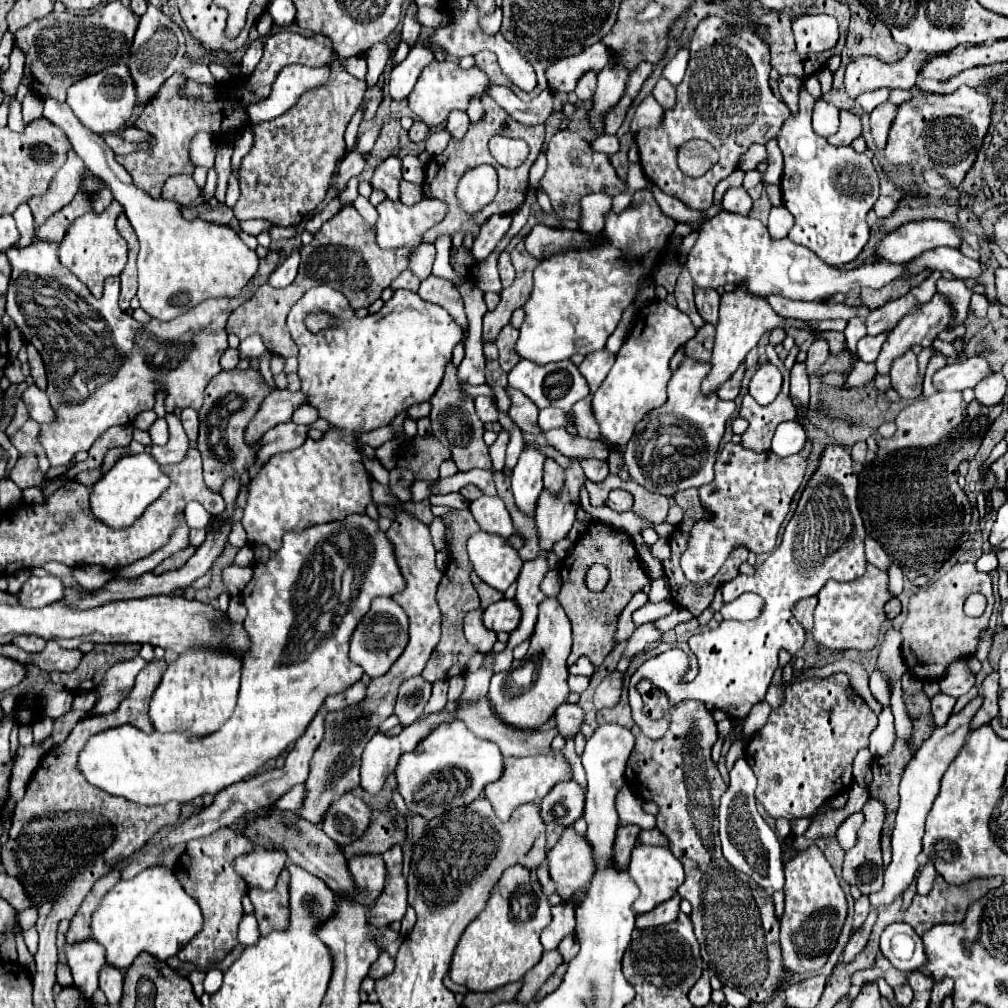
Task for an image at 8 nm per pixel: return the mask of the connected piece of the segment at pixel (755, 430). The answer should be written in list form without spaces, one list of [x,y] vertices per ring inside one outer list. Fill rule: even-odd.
[[[779,393],[777,399],[767,407],[757,405],[753,397],[745,395],[739,415],[749,421],[749,429],[741,435],[741,445],[745,449],[755,449],[755,453],[763,453],[771,449],[771,439],[777,425],[783,421],[795,421],[797,409],[791,397],[783,393]]]

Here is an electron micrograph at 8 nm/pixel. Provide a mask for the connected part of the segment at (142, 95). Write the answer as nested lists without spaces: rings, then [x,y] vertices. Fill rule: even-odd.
[[[151,3],[147,5],[147,13],[139,19],[139,27],[137,27],[137,33],[135,33],[133,45],[131,45],[131,53],[129,53],[129,63],[127,63],[127,67],[129,67],[131,77],[133,77],[133,83],[135,83],[137,105],[147,105],[149,101],[153,101],[153,99],[157,97],[157,93],[159,93],[163,81],[165,81],[167,77],[171,77],[173,73],[183,73],[183,75],[187,75],[189,79],[199,81],[199,83],[213,83],[213,81],[215,81],[215,77],[211,75],[211,71],[207,69],[207,65],[205,65],[205,69],[203,69],[203,63],[199,63],[199,61],[191,61],[191,59],[187,57],[185,37],[183,37],[179,25],[177,25],[175,21],[171,21],[171,19],[169,19],[159,7],[151,5]]]

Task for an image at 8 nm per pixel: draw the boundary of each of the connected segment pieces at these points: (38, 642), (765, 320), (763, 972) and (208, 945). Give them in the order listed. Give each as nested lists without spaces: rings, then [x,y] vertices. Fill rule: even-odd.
[[[19,635],[11,643],[25,649],[25,651],[29,651],[29,653],[39,653],[39,651],[43,651],[47,641],[43,641],[41,637],[35,637],[35,635]]]
[[[739,283],[735,287],[735,291],[731,293],[723,293],[721,295],[721,311],[719,311],[719,323],[717,323],[717,337],[715,337],[715,349],[713,349],[713,359],[711,359],[711,373],[707,375],[707,379],[703,381],[703,393],[709,391],[717,391],[719,385],[723,381],[727,381],[733,371],[741,365],[741,361],[745,359],[745,355],[759,343],[761,335],[767,329],[775,329],[775,327],[783,327],[783,325],[795,325],[795,327],[803,327],[803,321],[787,321],[783,317],[779,317],[771,305],[767,303],[765,297],[757,297],[753,293],[747,293],[747,287],[743,283]]]
[[[623,691],[619,705],[615,705],[613,709],[597,711],[597,723],[599,725],[627,723],[627,729],[635,735],[635,747],[627,763],[625,779],[629,789],[637,797],[641,797],[643,801],[653,801],[661,809],[657,815],[657,829],[669,837],[673,855],[685,867],[685,883],[679,887],[679,895],[693,905],[691,921],[695,927],[695,935],[701,943],[703,961],[709,965],[709,969],[719,977],[719,981],[725,987],[733,987],[741,991],[753,1003],[765,1003],[773,995],[779,981],[785,977],[783,963],[781,963],[781,947],[779,947],[779,921],[775,917],[773,899],[767,897],[767,891],[759,889],[759,885],[755,885],[755,881],[751,881],[745,873],[735,871],[725,861],[719,849],[719,835],[715,829],[715,809],[719,807],[719,797],[723,795],[723,789],[727,787],[727,783],[721,779],[711,759],[711,747],[717,741],[717,725],[711,711],[707,711],[707,707],[699,701],[685,699],[681,705],[673,709],[673,721],[665,737],[653,741],[641,735],[641,729],[633,725],[633,719],[629,719],[627,691]]]
[[[219,829],[207,837],[199,837],[187,843],[185,853],[181,855],[177,867],[173,869],[181,885],[189,895],[193,895],[203,911],[205,925],[201,933],[193,937],[193,941],[183,947],[177,957],[181,961],[209,967],[225,959],[225,955],[237,945],[237,927],[243,917],[241,897],[247,893],[247,883],[235,873],[233,861],[251,851],[251,841],[247,837],[237,837],[233,829]]]

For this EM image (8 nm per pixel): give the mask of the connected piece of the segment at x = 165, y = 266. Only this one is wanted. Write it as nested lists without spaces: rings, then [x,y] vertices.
[[[47,99],[43,117],[49,119],[53,125],[59,125],[67,133],[75,153],[83,159],[85,167],[109,185],[115,201],[121,203],[129,223],[133,225],[141,243],[141,251],[137,257],[137,299],[141,301],[141,309],[145,313],[159,321],[171,321],[207,299],[231,299],[241,293],[241,289],[257,271],[259,257],[239,239],[239,235],[229,225],[207,223],[203,219],[187,221],[181,217],[179,205],[175,205],[173,201],[151,199],[145,191],[135,187],[131,175],[115,161],[115,153],[105,145],[103,137],[89,131],[75,117],[67,103]]]

